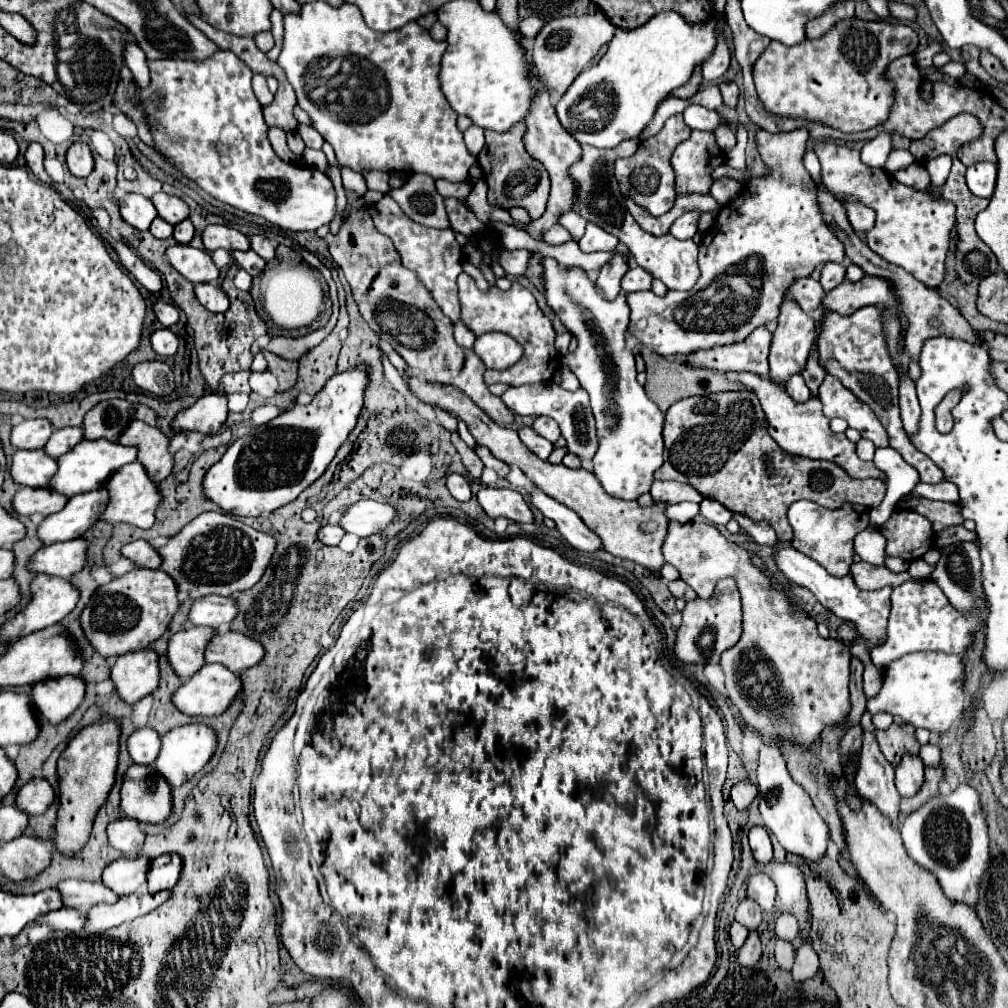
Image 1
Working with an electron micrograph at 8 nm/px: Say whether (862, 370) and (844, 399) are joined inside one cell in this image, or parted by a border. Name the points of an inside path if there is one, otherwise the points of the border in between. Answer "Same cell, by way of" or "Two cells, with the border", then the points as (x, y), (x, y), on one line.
Two cells, with the border (828, 374), (839, 379), (849, 391), (852, 391), (863, 403), (867, 403), (871, 407), (889, 434), (890, 446)

